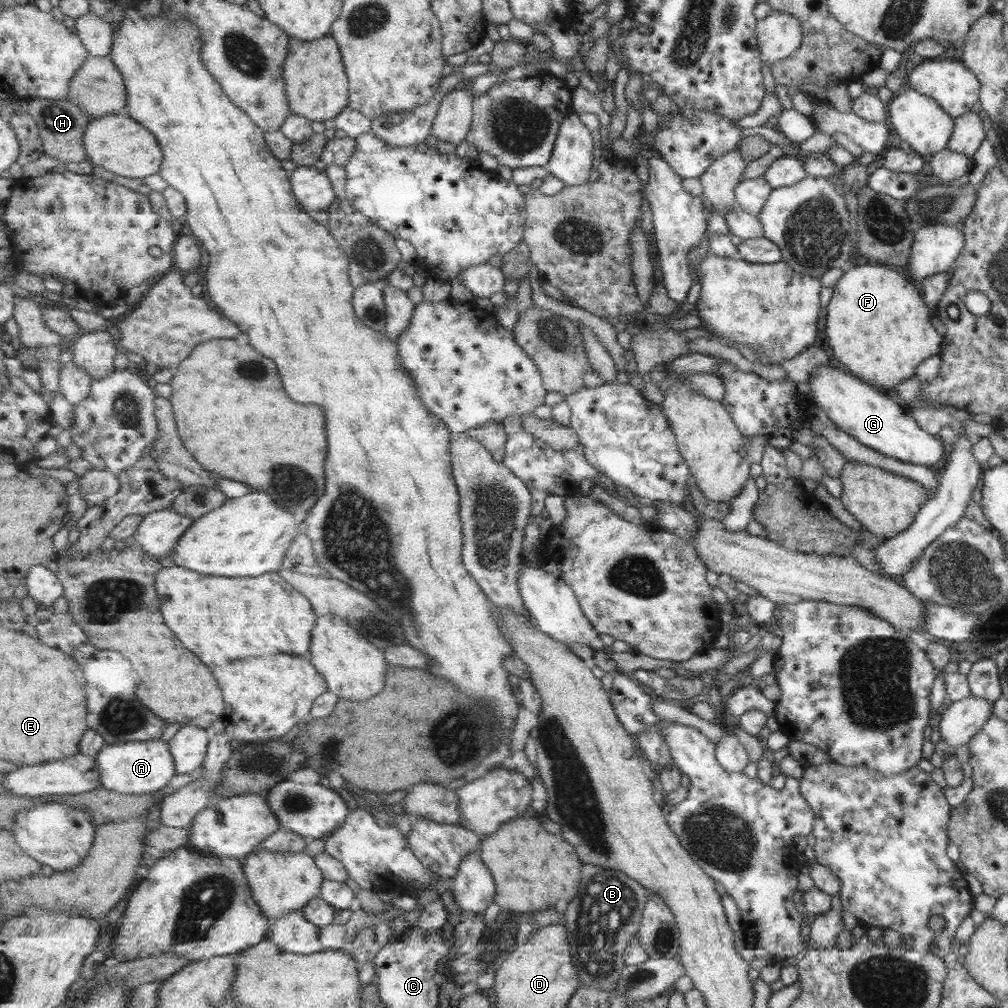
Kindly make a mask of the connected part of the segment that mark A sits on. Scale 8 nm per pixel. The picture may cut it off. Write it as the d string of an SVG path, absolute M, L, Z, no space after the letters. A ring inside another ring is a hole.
M129 741L125 744L106 743L95 756L105 788L121 794L149 795L165 788L177 774L176 761L167 741Z

